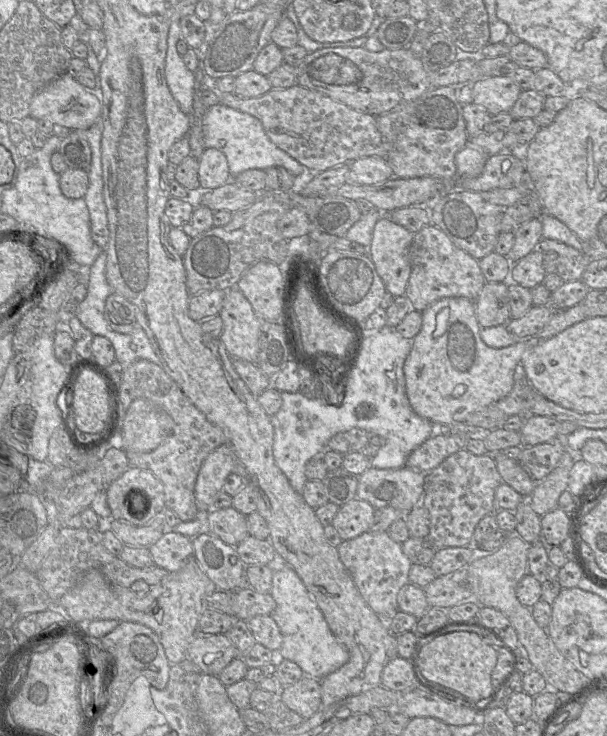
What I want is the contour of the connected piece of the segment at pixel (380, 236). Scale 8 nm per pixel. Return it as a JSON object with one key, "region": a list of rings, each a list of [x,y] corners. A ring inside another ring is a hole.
{"region":[[[387,214],[374,227],[368,254],[386,291],[394,297],[402,296],[411,273],[409,248],[413,233],[394,223]]]}

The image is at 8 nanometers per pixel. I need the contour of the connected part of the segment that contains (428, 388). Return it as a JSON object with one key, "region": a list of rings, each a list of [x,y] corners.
{"region":[[[446,297],[434,302],[422,311],[421,330],[413,338],[411,351],[404,363],[406,393],[412,409],[435,426],[464,422],[470,414],[495,404],[510,394],[522,358],[528,349],[584,319],[586,313],[580,302],[568,309],[554,311],[549,322],[536,335],[518,340],[508,347],[492,348],[481,339],[474,301],[464,297]]]}

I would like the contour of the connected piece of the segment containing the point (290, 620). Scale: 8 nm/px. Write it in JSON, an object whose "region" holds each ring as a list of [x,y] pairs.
{"region":[[[286,564],[273,572],[270,594],[276,603],[270,616],[275,620],[282,635],[282,645],[277,659],[287,659],[296,663],[305,676],[318,680],[348,662],[347,648],[335,638],[317,603],[290,565]]]}

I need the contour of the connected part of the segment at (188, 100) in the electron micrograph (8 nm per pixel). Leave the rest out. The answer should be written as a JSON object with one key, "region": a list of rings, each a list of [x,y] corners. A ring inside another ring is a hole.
{"region":[[[174,20],[168,32],[165,59],[165,78],[168,88],[180,110],[191,115],[194,96],[194,73],[187,69],[183,58],[178,54],[176,44],[180,39],[179,20]]]}

